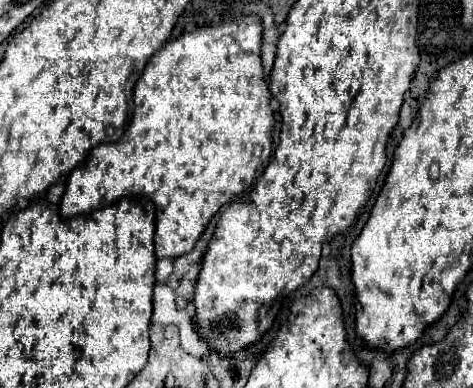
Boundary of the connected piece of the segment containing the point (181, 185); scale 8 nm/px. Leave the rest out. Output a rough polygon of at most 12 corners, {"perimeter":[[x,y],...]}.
{"perimeter":[[257,17],[167,41],[61,219],[155,205],[189,253],[251,191],[275,119]]}

